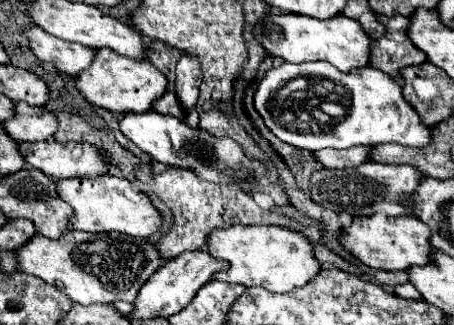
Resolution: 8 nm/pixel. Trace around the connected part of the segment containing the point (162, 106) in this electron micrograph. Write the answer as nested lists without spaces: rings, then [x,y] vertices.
[[[165,92],[155,104],[153,110],[159,114],[169,114],[169,116],[177,116],[177,118],[185,118],[185,110],[181,110],[181,104],[177,104],[177,96],[175,92]]]

